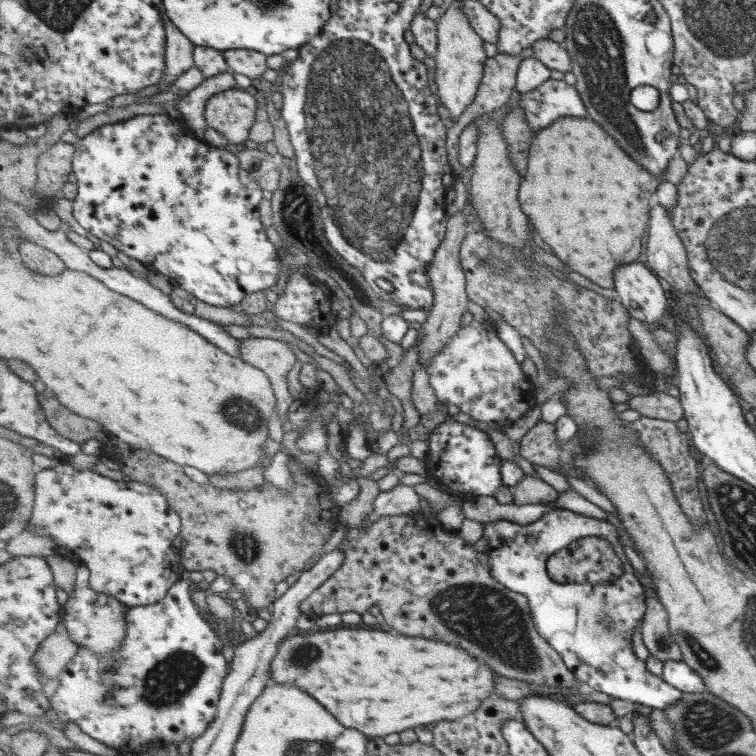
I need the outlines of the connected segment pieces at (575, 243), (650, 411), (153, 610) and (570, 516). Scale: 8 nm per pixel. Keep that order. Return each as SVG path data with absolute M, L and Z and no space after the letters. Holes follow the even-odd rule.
M563 117L559 122L555 122L555 126L549 126L547 130L541 132L541 140L539 134L535 136L533 144L531 144L531 156L529 156L529 166L533 170L527 172L525 180L523 180L523 190L519 194L521 202L523 202L523 210L527 210L527 216L533 220L533 226L537 230L537 234L553 248L553 252L561 258L562 262L567 265L572 271L579 273L591 282L605 289L615 289L615 270L623 264L631 264L637 262L641 252L643 252L643 238L645 238L645 230L647 230L649 220L649 212L651 212L651 204L654 203L654 194L662 189L663 181L655 179L650 171L647 172L643 166L639 166L597 122L593 120L585 120L585 118Z
M667 392L654 393L650 396L632 397L626 402L629 409L637 411L642 417L679 422L685 419L685 412L680 398L675 398Z
M183 581L176 582L163 600L145 606L131 607L127 611L127 640L123 649L114 656L99 657L91 649L81 645L73 661L59 677L59 686L50 697L51 708L60 724L80 727L113 748L147 748L173 742L183 744L185 740L196 741L215 720L222 688L228 675L227 660L223 656L223 642L213 632L209 622L201 616L200 608L191 598L171 598L174 592L189 592Z
M557 508L547 512L543 519L538 522L521 525L519 521L499 520L483 524L487 546L485 550L491 557L491 574L499 579L500 583L517 593L525 595L530 602L530 610L534 618L535 626L543 635L543 638L550 642L556 651L562 656L569 670L574 671L579 680L586 682L590 687L599 692L611 695L615 699L630 701L633 705L645 705L651 709L667 710L671 706L681 701L685 693L668 683L661 676L655 676L647 670L645 662L635 656L631 646L631 636L635 628L643 626L643 618L647 614L647 590L643 586L639 576L635 574L635 568L631 566L629 558L625 556L623 544L619 543L619 535L615 526L607 521L587 518L572 512L571 510ZM597 536L605 538L614 546L618 547L623 562L625 573L614 579L607 580L605 584L593 584L584 582L583 584L559 584L552 580L547 572L547 561L551 555L569 546L573 541Z

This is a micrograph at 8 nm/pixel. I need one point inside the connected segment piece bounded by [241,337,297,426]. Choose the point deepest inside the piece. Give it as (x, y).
(273, 356)

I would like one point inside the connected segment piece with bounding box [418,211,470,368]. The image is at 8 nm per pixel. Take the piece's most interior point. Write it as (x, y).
(448, 276)

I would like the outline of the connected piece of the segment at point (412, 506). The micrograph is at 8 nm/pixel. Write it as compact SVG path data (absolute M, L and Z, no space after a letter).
M399 483L394 489L382 492L375 500L373 515L365 518L359 526L360 530L368 530L374 522L378 522L383 516L420 515L422 510L422 497L413 486Z

